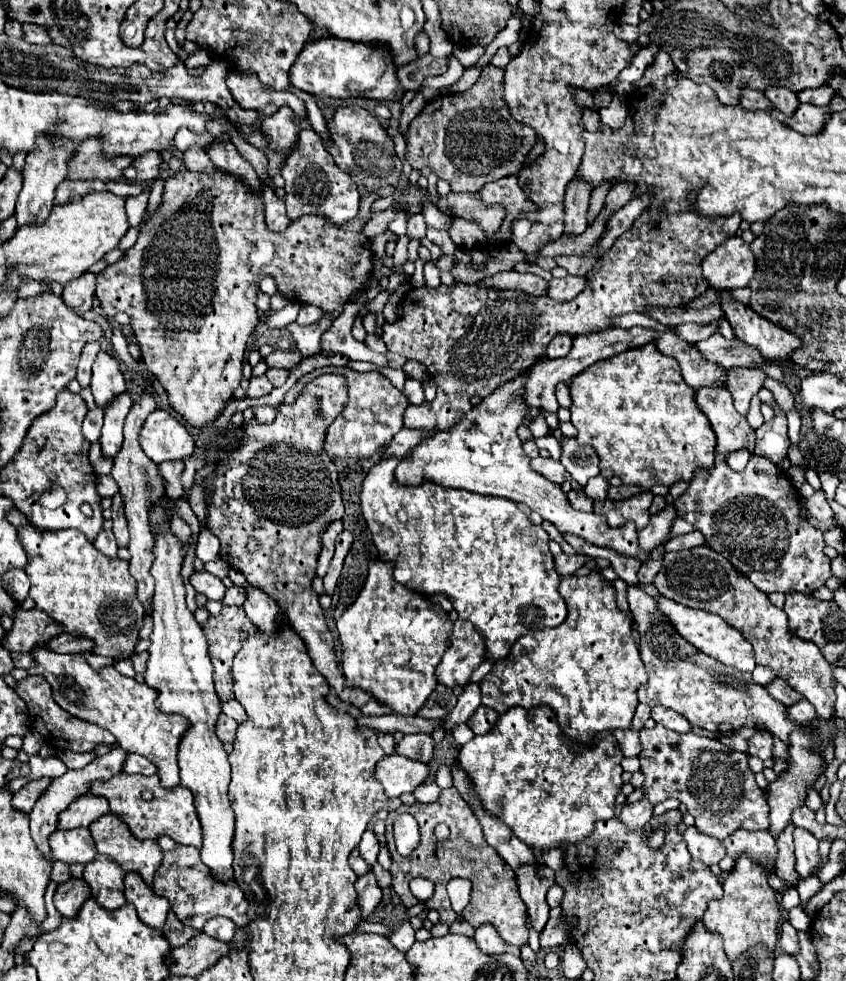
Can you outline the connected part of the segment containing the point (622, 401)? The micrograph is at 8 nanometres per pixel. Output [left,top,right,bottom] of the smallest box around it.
[570,344,716,490]

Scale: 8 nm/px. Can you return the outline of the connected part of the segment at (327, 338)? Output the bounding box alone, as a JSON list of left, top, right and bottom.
[320,292,388,368]

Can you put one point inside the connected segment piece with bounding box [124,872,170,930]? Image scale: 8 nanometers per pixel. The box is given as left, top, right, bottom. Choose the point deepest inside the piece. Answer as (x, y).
(152, 909)

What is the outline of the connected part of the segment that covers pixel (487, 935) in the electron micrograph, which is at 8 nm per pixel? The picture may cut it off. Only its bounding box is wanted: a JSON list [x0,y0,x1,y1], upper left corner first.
[474,926,520,956]

